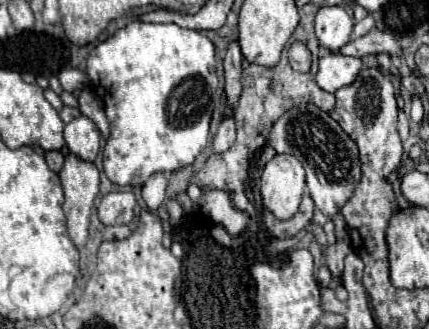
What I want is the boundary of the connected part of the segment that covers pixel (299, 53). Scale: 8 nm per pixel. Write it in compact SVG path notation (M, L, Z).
M294 41L290 51L288 51L288 59L290 65L298 71L298 73L308 73L310 65L312 65L312 55L308 51L308 47L302 41Z

